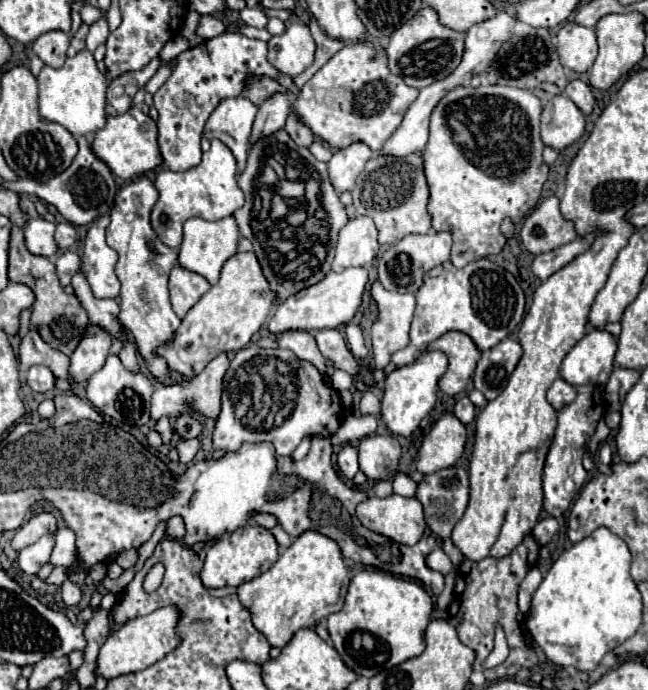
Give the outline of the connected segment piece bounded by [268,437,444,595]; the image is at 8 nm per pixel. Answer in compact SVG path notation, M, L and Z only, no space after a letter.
M314 437L312 439L312 449L310 453L298 461L292 463L290 457L278 457L278 475L280 477L294 477L298 481L298 487L286 497L286 499L276 499L270 501L268 513L274 513L276 519L282 523L282 529L290 537L300 537L304 531L318 531L330 539L334 539L346 559L372 565L396 575L406 575L416 581L422 581L424 587L428 587L434 595L440 595L444 589L444 575L438 571L428 569L426 565L426 555L436 549L436 537L422 537L416 545L400 545L384 535L378 535L370 529L366 529L354 515L354 509L360 501L366 499L366 493L358 489L350 489L348 485L342 483L338 473L332 469L330 463L332 457L332 447L330 439L326 437Z

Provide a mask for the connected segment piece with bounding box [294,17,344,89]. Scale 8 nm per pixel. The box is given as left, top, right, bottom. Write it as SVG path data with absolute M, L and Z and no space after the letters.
M310 17L310 31L312 31L312 37L314 37L314 41L316 41L316 55L314 55L312 65L310 65L306 71L302 71L302 73L294 79L294 83L296 83L298 89L300 89L334 53L338 53L338 51L344 47L344 43L340 43L340 41L330 39L328 35L324 35L322 27L316 23L314 17Z

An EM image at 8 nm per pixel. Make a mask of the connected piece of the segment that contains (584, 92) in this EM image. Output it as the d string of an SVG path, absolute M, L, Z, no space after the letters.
M574 79L574 81L570 81L570 83L566 85L564 91L566 91L566 95L578 105L578 109L580 109L582 113L586 113L586 115L592 113L596 101L594 101L594 95L592 95L588 83L584 83L584 81L580 81L580 79Z

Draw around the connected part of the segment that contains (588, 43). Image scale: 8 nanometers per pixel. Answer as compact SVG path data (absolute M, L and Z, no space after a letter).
M566 23L558 31L558 55L560 63L574 73L586 73L596 55L598 55L598 45L596 45L596 33L590 27L582 27L576 23Z

